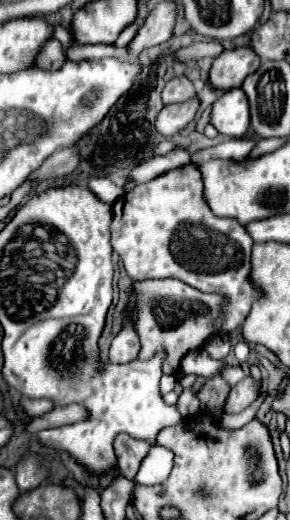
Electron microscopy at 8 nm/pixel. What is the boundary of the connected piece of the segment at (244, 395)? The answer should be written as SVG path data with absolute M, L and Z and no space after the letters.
M246 377L238 385L234 385L232 391L228 393L228 399L224 401L224 413L240 413L240 411L244 411L258 395L260 395L258 385L254 383L252 377Z

